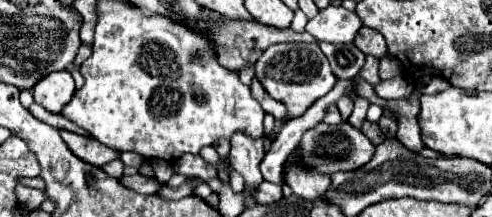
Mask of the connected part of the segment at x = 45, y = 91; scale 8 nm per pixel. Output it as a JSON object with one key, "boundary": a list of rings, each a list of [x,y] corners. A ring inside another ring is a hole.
{"boundary":[[[69,71],[49,73],[33,87],[35,103],[39,103],[51,113],[59,113],[61,107],[71,101],[73,93],[75,93],[75,81]]]}

